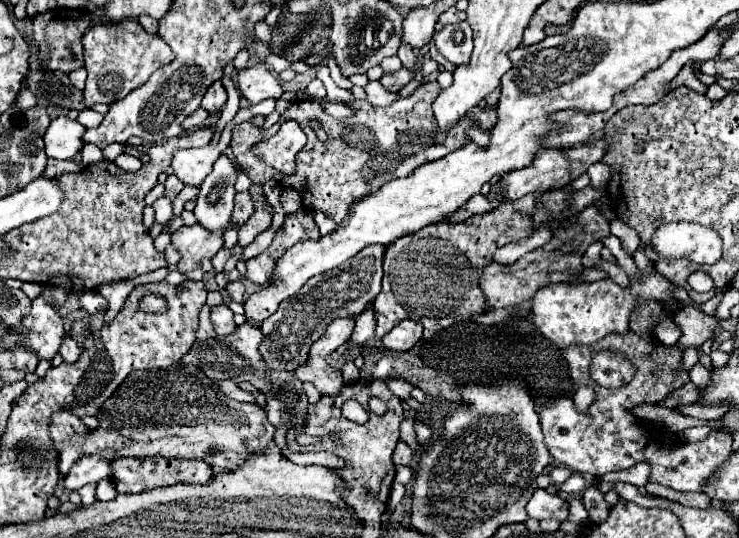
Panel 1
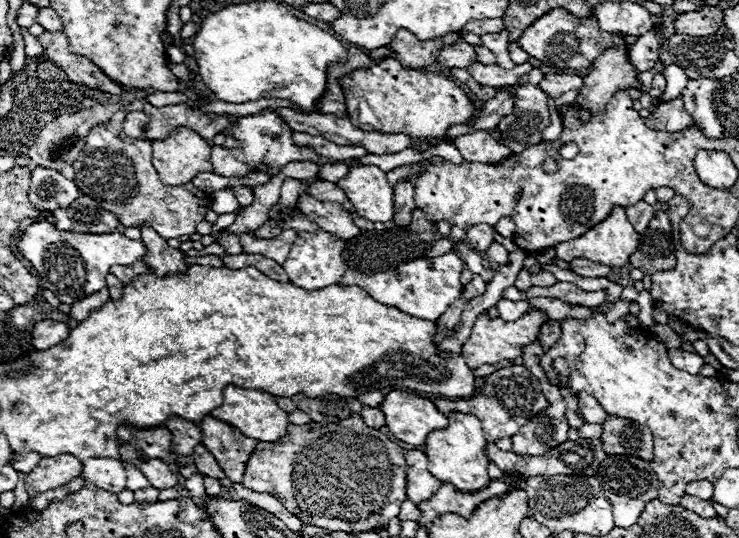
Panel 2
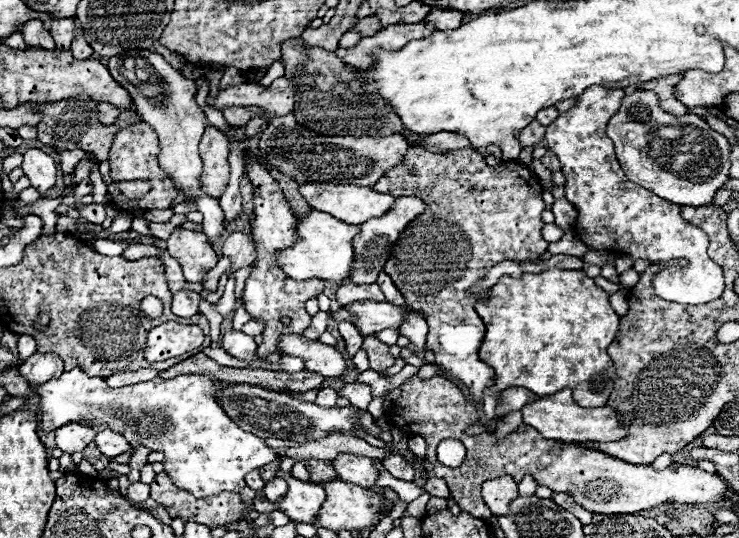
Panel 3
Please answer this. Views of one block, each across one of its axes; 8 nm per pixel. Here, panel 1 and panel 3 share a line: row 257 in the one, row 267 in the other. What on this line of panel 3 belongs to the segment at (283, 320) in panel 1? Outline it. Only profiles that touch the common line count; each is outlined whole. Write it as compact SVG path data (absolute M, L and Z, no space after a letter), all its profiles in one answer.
M402 196L402 198L396 200L396 206L388 214L364 222L360 226L360 234L356 234L356 238L354 238L356 266L354 266L352 278L348 282L354 282L354 284L374 284L378 274L384 268L384 262L388 262L388 254L392 252L392 246L394 246L398 234L404 232L404 228L408 226L408 222L412 222L412 218L418 218L418 214L424 214L426 208L428 206L420 198L416 198L416 196Z

